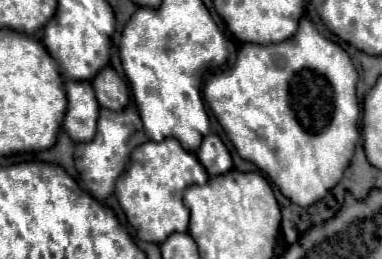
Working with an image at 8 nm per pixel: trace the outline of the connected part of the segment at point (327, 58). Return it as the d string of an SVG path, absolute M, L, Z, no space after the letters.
M302 17L296 35L288 41L272 45L242 45L234 67L212 75L204 87L204 99L228 133L238 155L264 171L292 203L310 207L324 199L326 193L342 179L344 169L350 165L354 155L354 145L358 141L356 123L360 115L356 83L358 73L344 49L322 37L312 21Z

